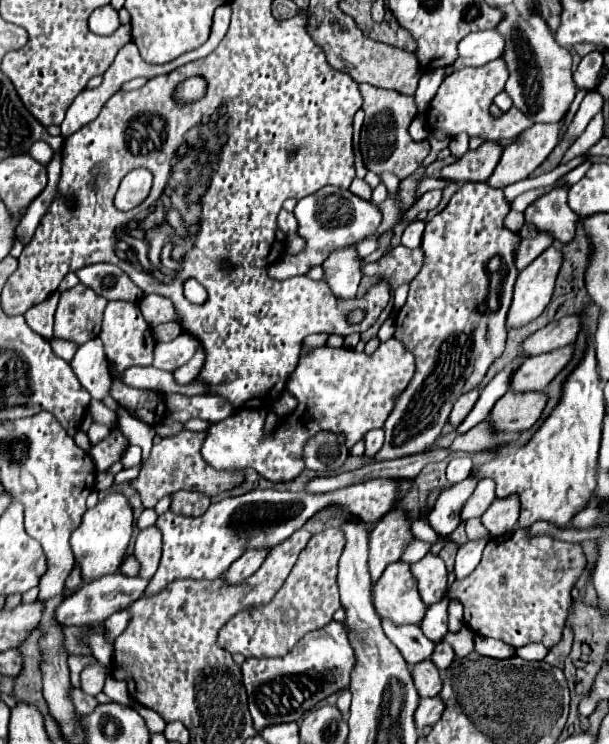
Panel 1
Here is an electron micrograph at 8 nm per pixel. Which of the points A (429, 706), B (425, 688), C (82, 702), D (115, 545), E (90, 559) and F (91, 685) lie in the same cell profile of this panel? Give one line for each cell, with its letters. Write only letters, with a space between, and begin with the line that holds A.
A
B
C
D E
F

